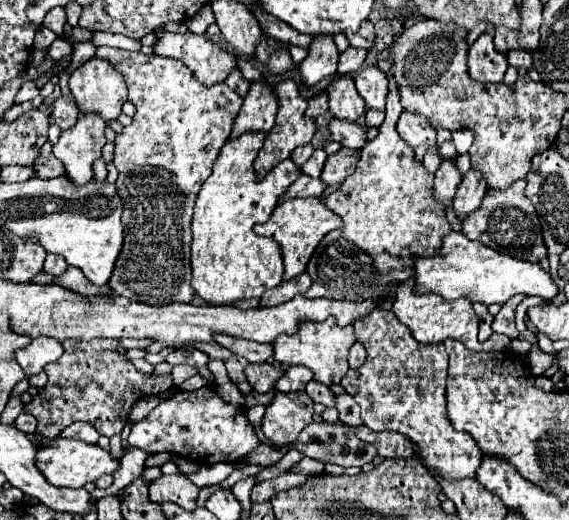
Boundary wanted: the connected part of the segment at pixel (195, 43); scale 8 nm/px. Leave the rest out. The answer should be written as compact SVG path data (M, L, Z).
M164 29L156 31L156 35L158 41L154 45L154 53L180 59L206 87L224 81L236 67L236 55L212 43L204 35L194 35L190 31L172 33Z

